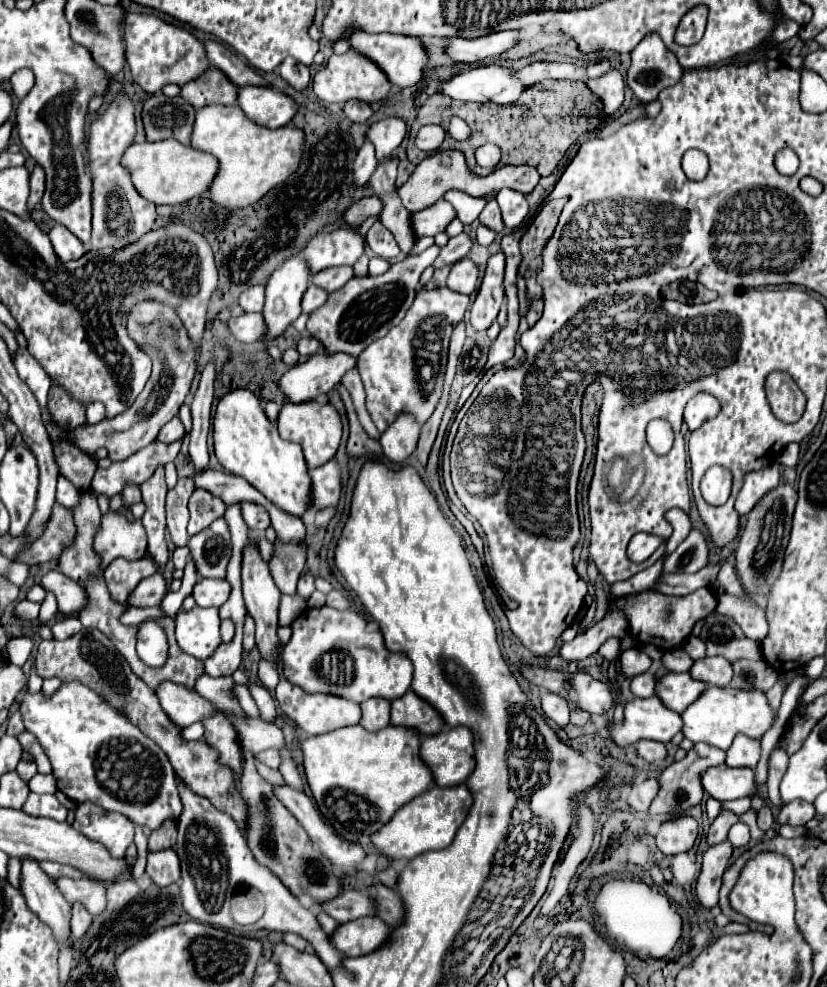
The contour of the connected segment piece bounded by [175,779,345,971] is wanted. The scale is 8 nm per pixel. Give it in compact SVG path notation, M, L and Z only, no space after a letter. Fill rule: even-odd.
M179 779L179 797L183 799L183 815L179 817L179 835L177 835L177 845L175 851L181 859L181 897L183 897L183 907L185 911L205 923L213 925L219 929L227 931L253 931L253 929L267 929L267 931L281 931L281 933L297 933L303 939L307 939L317 957L333 971L341 967L345 961L345 955L339 955L335 951L335 945L331 943L331 935L323 931L323 927L317 921L317 915L307 909L297 897L293 897L287 887L265 867L255 863L243 833L239 827L235 827L235 821L229 815L223 815L223 811L215 811L211 807L209 799L203 799L201 795L195 795L187 785ZM245 889L257 889L265 897L265 913L263 917L247 927L241 927L233 921L229 913L229 901L235 893L245 891Z

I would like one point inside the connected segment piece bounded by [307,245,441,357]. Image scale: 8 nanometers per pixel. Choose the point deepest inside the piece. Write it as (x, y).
(363, 310)

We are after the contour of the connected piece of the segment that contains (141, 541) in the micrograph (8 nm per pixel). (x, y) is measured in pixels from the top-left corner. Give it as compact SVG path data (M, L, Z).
M109 511L101 517L101 529L95 537L95 551L101 555L103 567L117 557L125 557L129 561L141 559L147 551L147 535L141 521L135 521L125 513Z

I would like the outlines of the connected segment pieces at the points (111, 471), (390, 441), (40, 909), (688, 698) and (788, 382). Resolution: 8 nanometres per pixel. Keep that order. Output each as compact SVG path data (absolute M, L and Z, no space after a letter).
M155 439L155 443L149 443L147 447L139 449L127 461L113 462L107 469L98 467L91 487L97 495L113 497L123 489L125 483L147 481L151 473L155 473L155 467L159 467L159 463L165 465L169 461L175 461L181 451L181 445L183 439L179 439L179 443L159 443L159 439Z
M401 415L391 423L387 431L381 433L381 447L389 461L401 463L405 461L417 447L421 425L415 423L413 415Z
M25 861L21 869L21 893L27 907L51 927L59 949L69 943L71 937L71 903L57 891L53 879L41 871L37 861Z
M667 673L657 683L659 699L677 713L683 713L705 689L707 683L691 679L689 673Z
M775 371L767 377L767 399L773 413L785 421L793 423L803 415L805 409L805 395L799 391L795 381L781 371Z

